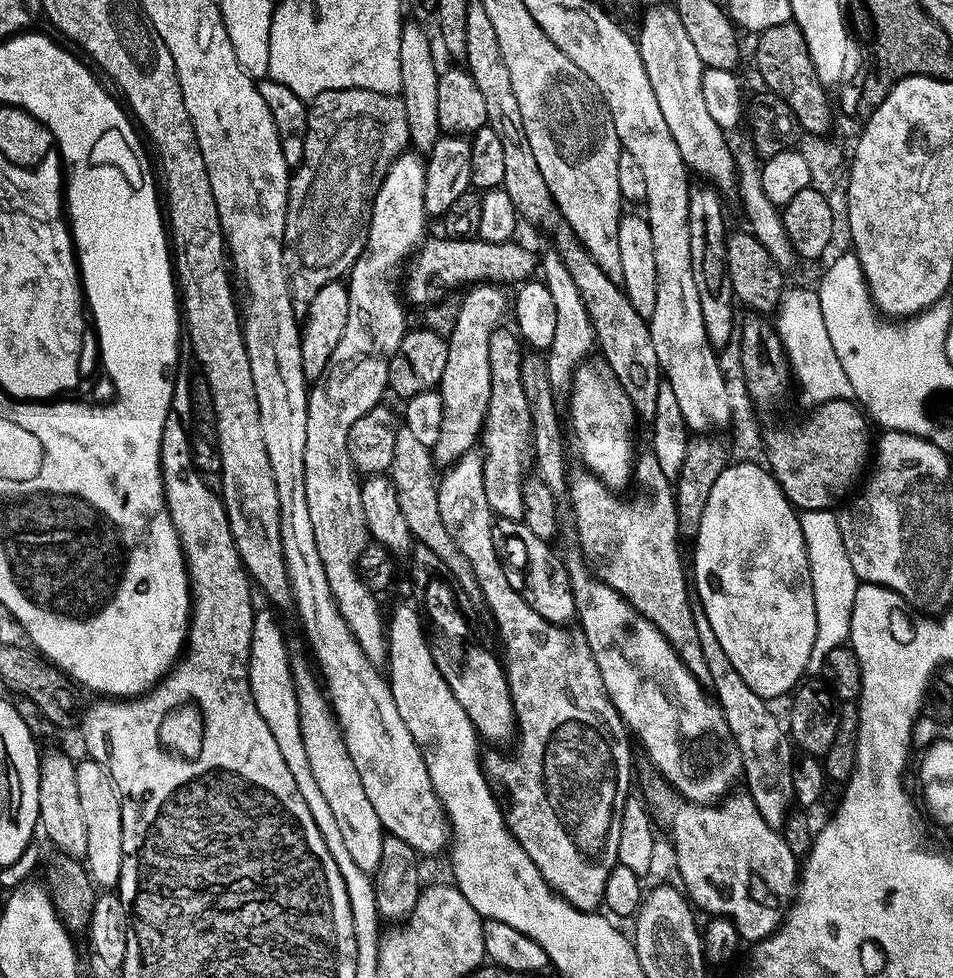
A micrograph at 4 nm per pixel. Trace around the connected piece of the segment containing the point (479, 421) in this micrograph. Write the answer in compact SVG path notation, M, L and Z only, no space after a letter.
M481 282L469 287L463 293L464 300L459 301L458 323L454 325L454 334L447 337L448 353L446 354L446 370L442 370L442 378L438 391L444 406L442 434L438 442L430 449L432 459L440 466L451 466L463 458L465 454L477 447L484 431L484 419L490 406L490 336L496 328L505 323L504 311L509 311L510 300L504 297L505 289L492 282Z

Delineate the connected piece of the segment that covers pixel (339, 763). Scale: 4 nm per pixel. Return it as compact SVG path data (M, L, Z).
M295 644L289 647L301 736L308 756L309 768L312 770L314 780L318 782L322 796L334 813L354 864L363 872L377 873L386 833L381 826L381 819L378 818L374 806L366 795L366 790L363 789L362 778L358 775L353 759L350 758L343 732L336 720L327 693L315 669L312 670L307 658L299 652Z

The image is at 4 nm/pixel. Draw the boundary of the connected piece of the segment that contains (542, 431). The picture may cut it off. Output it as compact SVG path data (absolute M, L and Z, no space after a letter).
M529 351L524 357L522 362L522 386L526 389L526 400L530 402L534 452L536 448L535 475L540 476L542 482L546 482L550 494L554 494L558 498L567 497L570 492L570 475L568 476L568 464L564 461L566 436L562 431L562 416L561 413L560 416L556 413L556 396L558 396L558 392L550 382L547 359L539 351Z

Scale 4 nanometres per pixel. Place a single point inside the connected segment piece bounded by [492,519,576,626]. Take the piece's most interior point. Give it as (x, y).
(538, 576)

